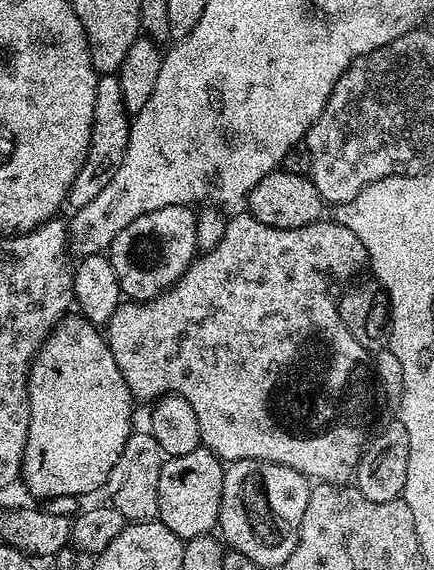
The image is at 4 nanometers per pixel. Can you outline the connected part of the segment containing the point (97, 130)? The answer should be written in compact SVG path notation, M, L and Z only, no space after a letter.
M100 75L96 79L96 94L94 95L94 123L90 135L90 147L78 175L68 192L67 204L73 210L80 209L90 199L95 199L100 192L114 179L118 167L122 167L122 155L126 155L128 146L128 131L130 114L122 99L122 87L119 76Z

